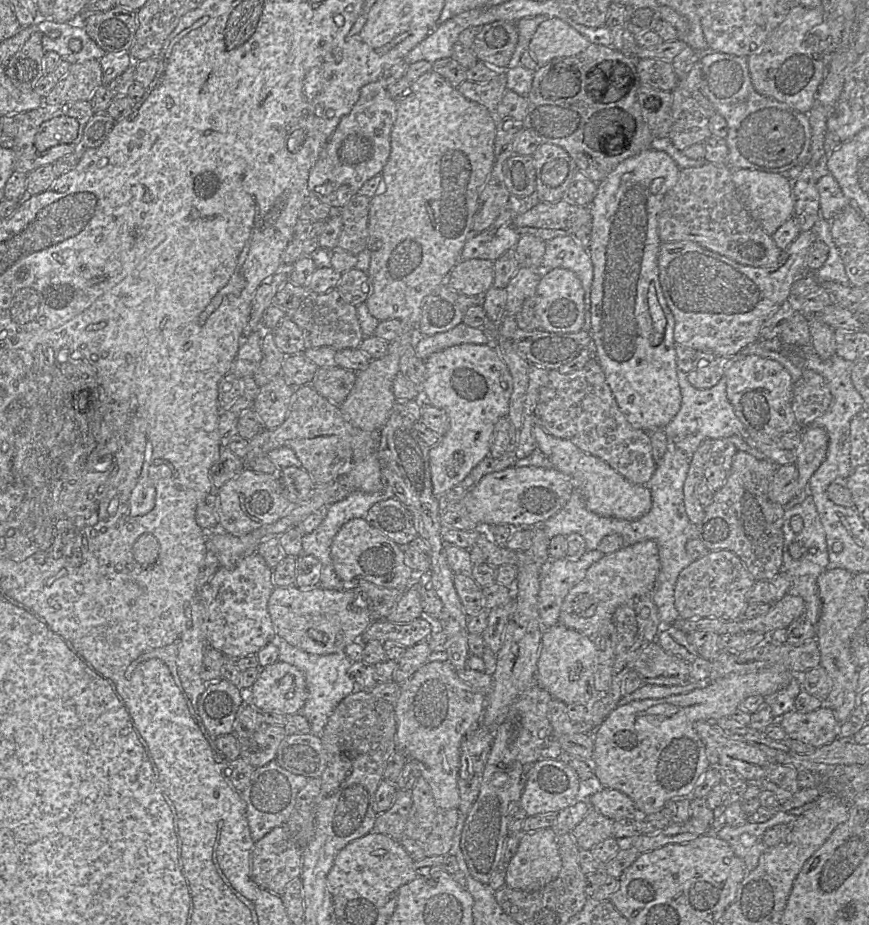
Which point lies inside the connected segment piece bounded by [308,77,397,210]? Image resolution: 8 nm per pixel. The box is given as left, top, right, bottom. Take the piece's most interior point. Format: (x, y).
(358, 149)

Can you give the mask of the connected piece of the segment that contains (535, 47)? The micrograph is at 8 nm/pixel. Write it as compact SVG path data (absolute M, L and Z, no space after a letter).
M559 18L542 22L530 40L528 49L539 66L556 58L575 56L583 52L590 41Z

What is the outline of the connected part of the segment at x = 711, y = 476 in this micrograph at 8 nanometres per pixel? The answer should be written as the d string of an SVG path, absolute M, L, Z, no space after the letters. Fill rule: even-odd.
M729 438L714 440L704 478L715 493L725 484L733 458L738 451L737 446Z

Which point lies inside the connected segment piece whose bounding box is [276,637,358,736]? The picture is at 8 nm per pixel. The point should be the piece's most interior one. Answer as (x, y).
(328, 679)

